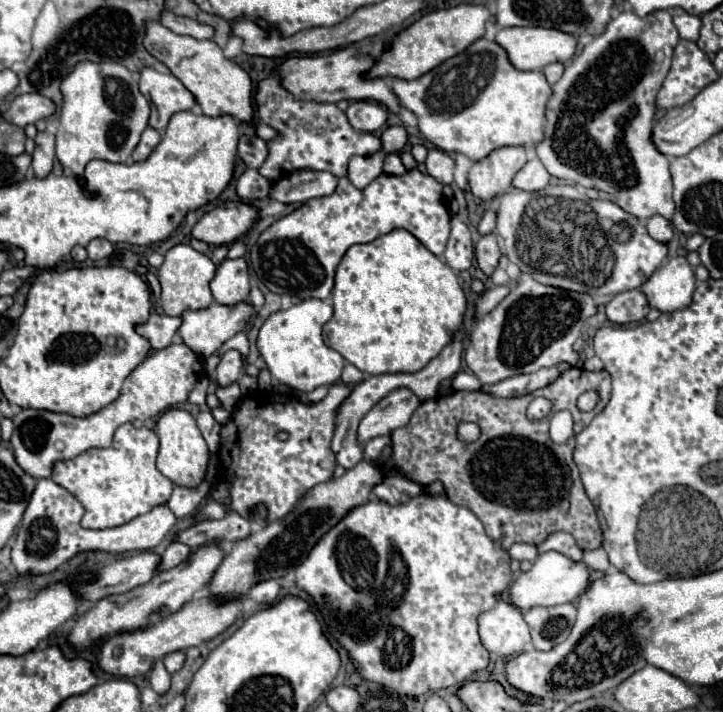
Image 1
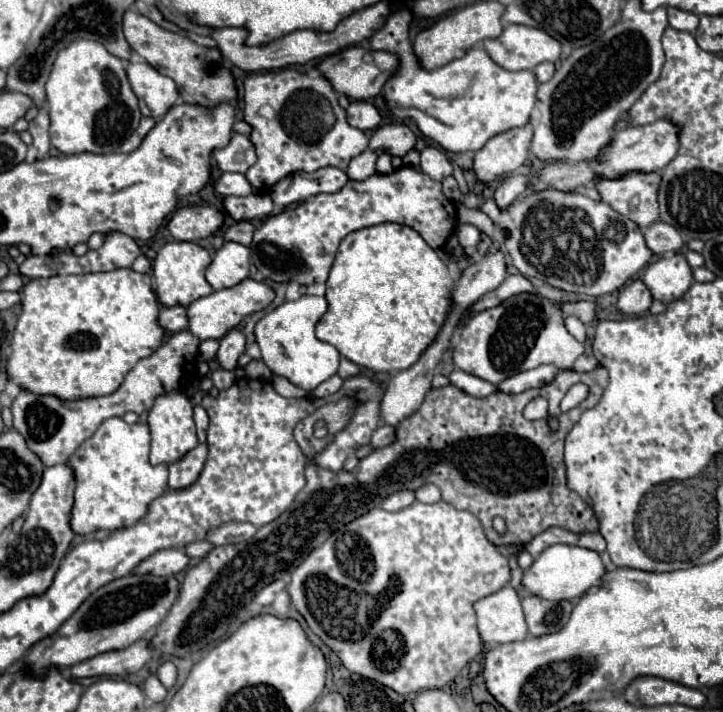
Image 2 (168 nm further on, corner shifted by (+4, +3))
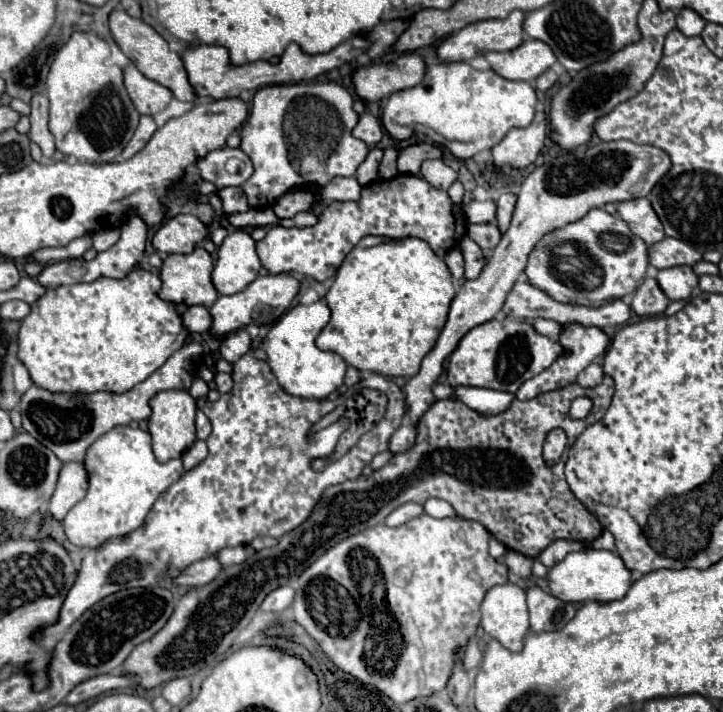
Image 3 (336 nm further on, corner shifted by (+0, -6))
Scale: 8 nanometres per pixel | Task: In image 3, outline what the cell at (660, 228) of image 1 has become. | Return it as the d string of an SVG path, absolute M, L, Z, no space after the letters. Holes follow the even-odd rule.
M665 237L649 245L649 263L655 265L657 269L667 269L675 265L693 265L697 261L701 261L701 253L679 239Z

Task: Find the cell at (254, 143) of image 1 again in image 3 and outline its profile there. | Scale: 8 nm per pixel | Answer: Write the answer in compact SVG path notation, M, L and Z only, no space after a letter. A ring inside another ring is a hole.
M231 147L211 151L197 161L197 167L201 169L201 177L217 187L239 187L253 175L251 159L241 149ZM229 161L235 163L235 169L225 169Z

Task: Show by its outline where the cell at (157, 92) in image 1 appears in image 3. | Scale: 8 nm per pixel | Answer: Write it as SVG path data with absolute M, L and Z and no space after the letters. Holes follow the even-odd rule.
M135 65L125 67L125 87L141 115L155 115L173 99L173 93L167 87L147 79Z

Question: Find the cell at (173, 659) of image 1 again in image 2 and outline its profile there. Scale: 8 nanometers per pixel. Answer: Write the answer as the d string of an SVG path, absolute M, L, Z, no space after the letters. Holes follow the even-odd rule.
M165 660L165 662L159 666L159 670L157 670L157 678L161 680L161 684L163 684L165 688L171 688L171 686L177 682L177 668L175 668L175 664L169 662L169 660Z

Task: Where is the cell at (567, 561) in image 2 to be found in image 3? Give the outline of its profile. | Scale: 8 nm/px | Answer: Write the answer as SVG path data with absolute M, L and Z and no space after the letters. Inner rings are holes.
M583 549L577 553L569 553L565 559L555 563L549 573L549 593L567 603L585 603L585 601L615 601L621 599L629 585L631 573L625 569L625 563L617 553L611 551L597 551L597 549Z

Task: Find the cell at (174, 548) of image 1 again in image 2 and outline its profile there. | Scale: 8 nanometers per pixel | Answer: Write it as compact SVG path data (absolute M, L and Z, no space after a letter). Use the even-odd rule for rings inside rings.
M201 540L201 542L193 542L193 544L189 544L189 546L185 548L185 552L187 552L189 558L205 558L213 548L215 548L215 546L213 546L211 542Z

